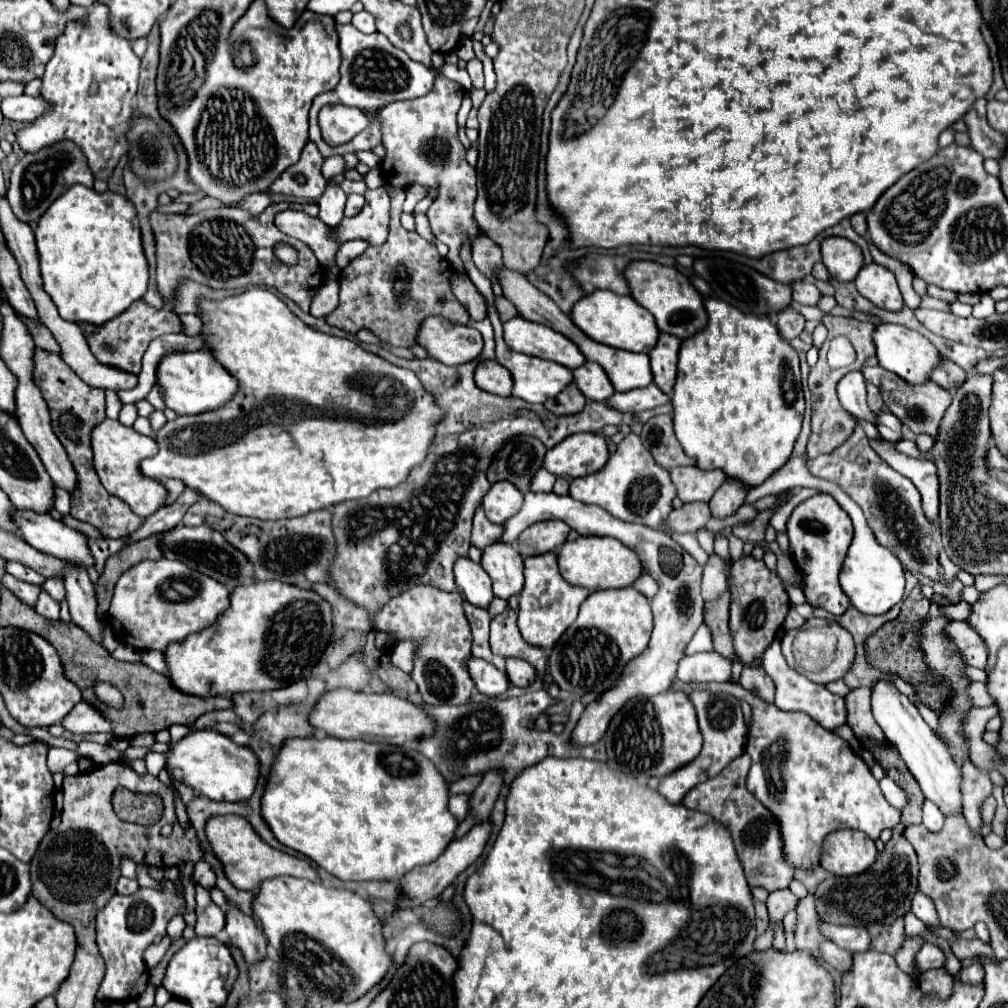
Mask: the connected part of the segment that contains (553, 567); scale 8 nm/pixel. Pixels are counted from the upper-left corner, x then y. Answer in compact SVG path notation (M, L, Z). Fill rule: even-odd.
M557 554L525 556L525 586L519 594L519 630L527 642L539 648L553 648L561 634L575 622L579 606L589 596L587 588L571 586L563 580L557 568Z

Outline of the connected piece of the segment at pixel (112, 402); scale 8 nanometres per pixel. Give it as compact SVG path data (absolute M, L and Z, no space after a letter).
M109 392L109 404L107 404L107 396L105 396L105 406L107 406L107 418L117 418L117 414L119 414L119 410L121 410L121 402L119 402L119 398L117 398L117 394L113 394L113 392Z

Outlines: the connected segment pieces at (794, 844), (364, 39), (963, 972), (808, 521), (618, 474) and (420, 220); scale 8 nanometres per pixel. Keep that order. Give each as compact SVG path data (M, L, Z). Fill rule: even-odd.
M676 678L673 687L682 688L686 694L693 690L725 692L750 704L747 754L751 756L751 768L747 774L747 790L763 802L775 818L779 818L785 850L783 856L787 856L787 864L791 864L791 868L813 872L821 864L823 840L833 830L851 828L877 840L885 828L895 828L901 820L901 812L885 800L869 766L843 738L819 726L805 712L779 710L740 684L683 684Z
M335 24L335 30L339 34L339 50L341 50L341 58L343 58L343 62L341 62L341 82L331 92L319 94L313 100L313 106L311 106L311 112L309 112L309 124L311 124L309 126L309 140L317 144L323 158L343 156L347 152L355 154L359 150L373 150L375 146L379 146L381 144L381 126L379 126L379 120L377 120L377 110L387 106L389 102L425 96L427 92L431 92L435 76L445 76L445 78L465 86L465 90L471 90L469 74L455 64L443 64L441 68L433 68L433 66L425 66L421 62L413 62L403 50L395 48L383 34L379 34L379 32L363 34L357 28L353 28L351 24L345 24L345 26ZM327 104L343 104L343 106L351 106L351 108L361 108L361 110L367 112L371 122L349 144L331 148L323 142L319 126L317 126L317 114Z
M971 964L967 968L961 968L955 978L963 984L983 984L983 978L985 978L985 972L983 972L983 966L981 964Z
M819 492L813 498L801 502L793 510L793 514L787 522L787 536L791 540L793 562L799 568L799 572L803 574L805 596L809 598L809 602L815 608L825 608L833 616L839 618L851 606L851 602L847 600L847 594L843 592L843 588L839 584L839 570L843 566L847 548L853 540L851 518L835 502L835 498L831 494Z
M629 434L617 446L617 452L611 454L605 468L601 468L599 472L595 472L591 476L573 478L569 482L569 494L583 504L587 502L587 504L595 504L595 506L607 510L611 516L615 516L619 520L645 524L649 528L659 528L659 524L673 510L671 502L677 496L675 486L671 484L669 472L655 464L653 456L647 452L647 448L641 444L639 436L635 436L635 434Z
M415 212L413 216L415 216L415 230L417 230L417 234L423 236L425 240L433 240L435 236L433 236L433 232L431 232L431 228L429 228L427 216L425 216L425 214L419 214L419 212Z

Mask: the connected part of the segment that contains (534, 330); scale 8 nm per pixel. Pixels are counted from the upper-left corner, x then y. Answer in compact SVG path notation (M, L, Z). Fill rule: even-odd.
M517 316L503 324L503 332L505 342L521 354L553 360L571 370L587 362L587 358L583 356L575 342L539 322L529 322Z

